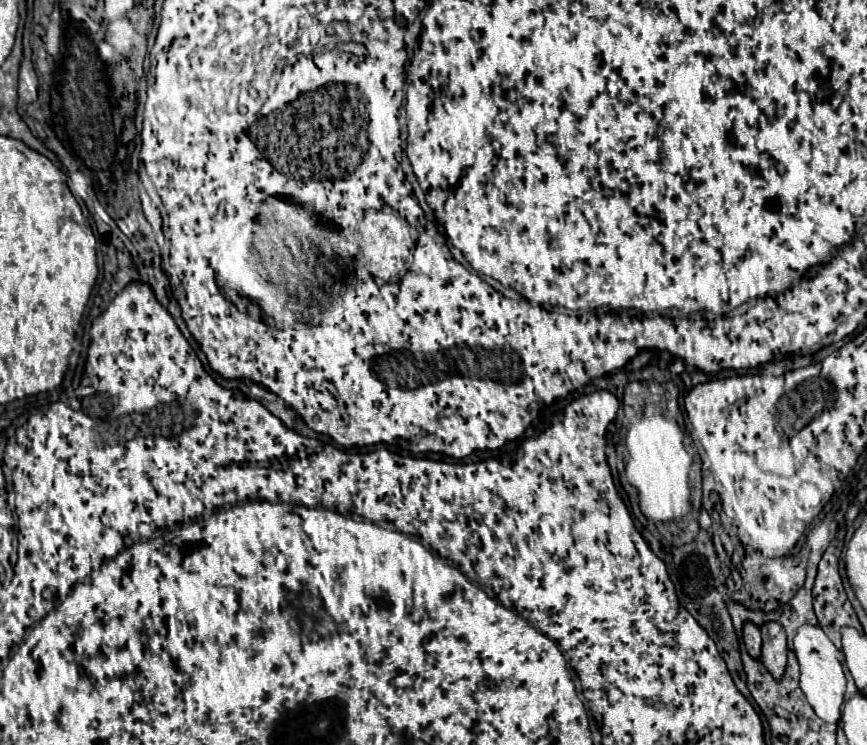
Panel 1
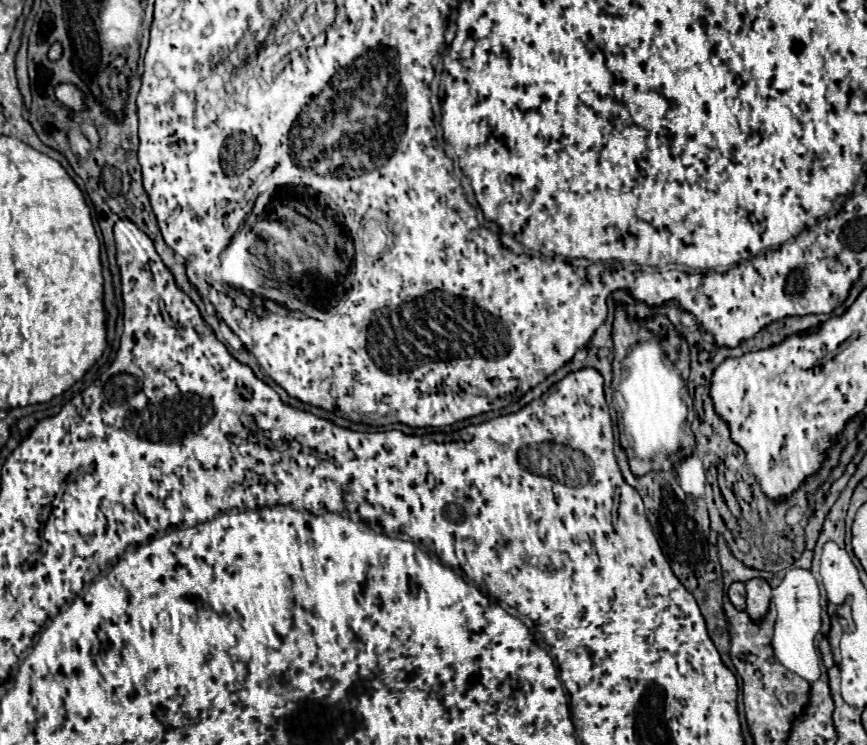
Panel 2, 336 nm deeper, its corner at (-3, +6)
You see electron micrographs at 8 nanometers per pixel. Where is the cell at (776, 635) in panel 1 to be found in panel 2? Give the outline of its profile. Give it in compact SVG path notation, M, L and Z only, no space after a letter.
M754 577L744 583L746 587L746 611L752 613L752 619L758 621L768 613L768 605L772 599L772 589L762 577Z

